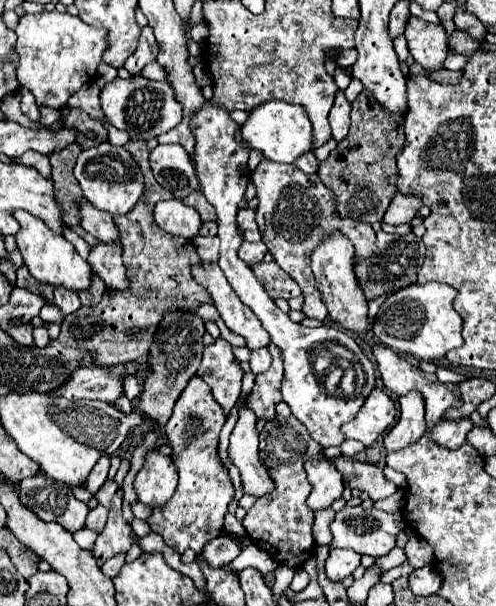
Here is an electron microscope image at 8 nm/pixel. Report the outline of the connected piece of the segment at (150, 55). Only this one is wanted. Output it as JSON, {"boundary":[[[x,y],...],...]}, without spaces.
{"boundary":[[[142,27],[138,49],[136,49],[128,59],[126,59],[124,69],[128,69],[130,75],[138,75],[140,69],[142,69],[144,65],[156,61],[156,53],[158,53],[158,45],[156,45],[156,39],[154,39],[152,29]]]}

